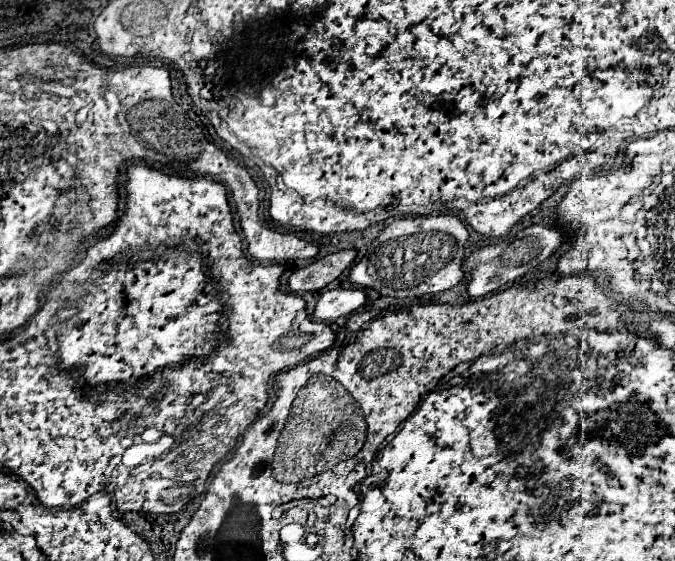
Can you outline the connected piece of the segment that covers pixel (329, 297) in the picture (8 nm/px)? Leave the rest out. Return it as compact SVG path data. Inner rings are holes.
M335 288L335 290L327 290L327 292L319 294L313 316L321 322L323 320L337 320L339 316L355 312L363 304L365 304L365 292L363 290Z

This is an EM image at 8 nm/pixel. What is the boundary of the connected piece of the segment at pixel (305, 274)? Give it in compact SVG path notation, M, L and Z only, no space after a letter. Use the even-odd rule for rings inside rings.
M341 250L341 252L329 254L325 258L319 258L315 262L311 262L309 266L297 268L289 276L287 288L289 288L289 292L297 292L297 294L319 292L329 282L333 282L345 268L349 268L353 258L355 258L355 250Z

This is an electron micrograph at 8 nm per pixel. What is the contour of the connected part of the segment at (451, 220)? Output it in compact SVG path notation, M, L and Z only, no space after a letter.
M449 214L399 218L385 226L373 240L371 252L353 264L349 282L393 298L409 298L449 290L463 278L461 264L467 238L469 232L463 222Z

